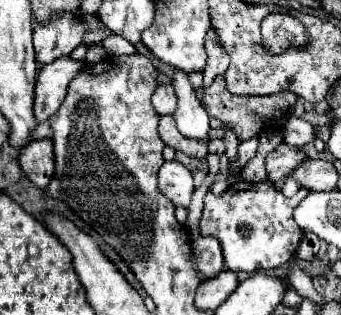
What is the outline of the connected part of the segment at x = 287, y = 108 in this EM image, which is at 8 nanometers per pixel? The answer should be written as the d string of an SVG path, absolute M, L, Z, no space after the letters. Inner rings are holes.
M217 76L213 80L213 84L205 88L201 104L205 106L209 116L231 124L235 128L239 140L249 140L249 138L259 136L261 132L277 126L281 120L285 120L291 114L295 100L297 100L297 96L291 92L279 92L273 96L235 96L227 90L225 76Z

